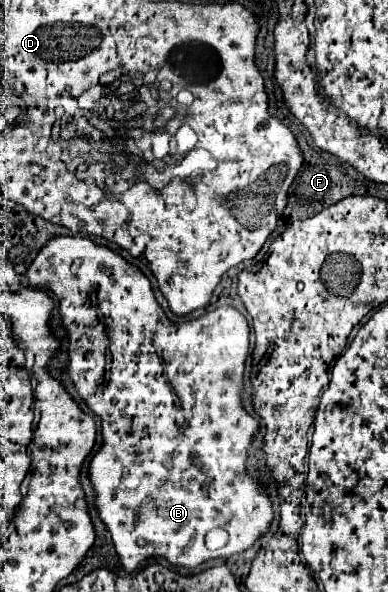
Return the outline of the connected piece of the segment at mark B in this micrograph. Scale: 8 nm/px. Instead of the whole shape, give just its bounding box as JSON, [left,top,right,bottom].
[29,237,273,573]

